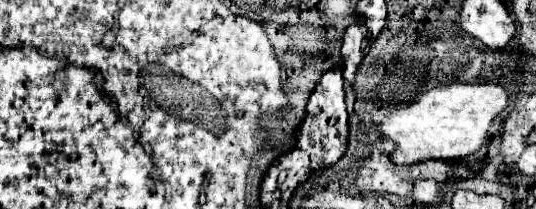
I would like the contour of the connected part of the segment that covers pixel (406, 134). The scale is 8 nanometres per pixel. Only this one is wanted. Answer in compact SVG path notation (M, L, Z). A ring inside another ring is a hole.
M452 83L424 92L416 102L392 111L390 121L378 131L398 143L390 159L398 165L412 165L430 160L458 161L488 143L488 129L492 121L506 111L510 95L504 87L494 83Z

